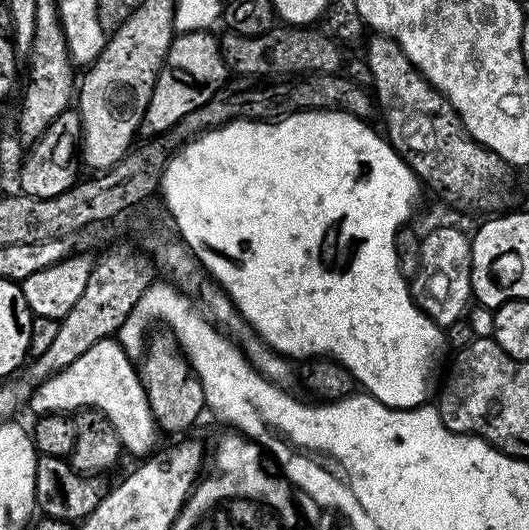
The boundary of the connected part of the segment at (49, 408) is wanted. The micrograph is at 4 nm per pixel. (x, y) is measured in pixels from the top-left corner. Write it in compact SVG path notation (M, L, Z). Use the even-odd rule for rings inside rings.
M114 337L102 339L96 345L92 345L92 349L88 349L88 353L84 353L84 357L76 357L76 361L72 361L72 365L68 365L62 371L55 371L45 383L40 383L34 388L28 407L29 410L34 410L35 416L38 417L49 416L51 413L66 413L64 411L77 413L83 409L97 412L114 427L121 446L127 452L130 450L134 455L146 457L155 450L153 449L154 442L157 441L158 435L160 436L160 431L155 424L152 409L148 405L148 397L142 384L139 368L126 356L125 349L117 343L118 341Z

